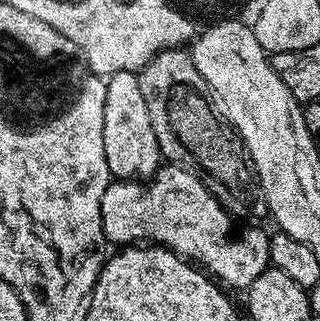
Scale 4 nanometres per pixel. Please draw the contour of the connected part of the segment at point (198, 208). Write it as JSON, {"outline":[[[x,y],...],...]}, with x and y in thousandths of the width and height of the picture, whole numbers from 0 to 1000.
{"outline":[[[509,514],[478,555],[456,564],[347,564],[313,636],[313,673],[331,713],[334,757],[513,766],[584,810],[613,810],[616,826],[666,857],[684,882],[709,894],[734,891],[747,910],[781,894],[788,872],[800,872],[800,860],[813,860],[813,847],[825,847],[844,829],[844,729],[803,717],[794,704],[756,704],[741,717],[719,657],[678,629],[663,598],[650,598],[644,567],[609,533],[581,530],[572,517]]]}

